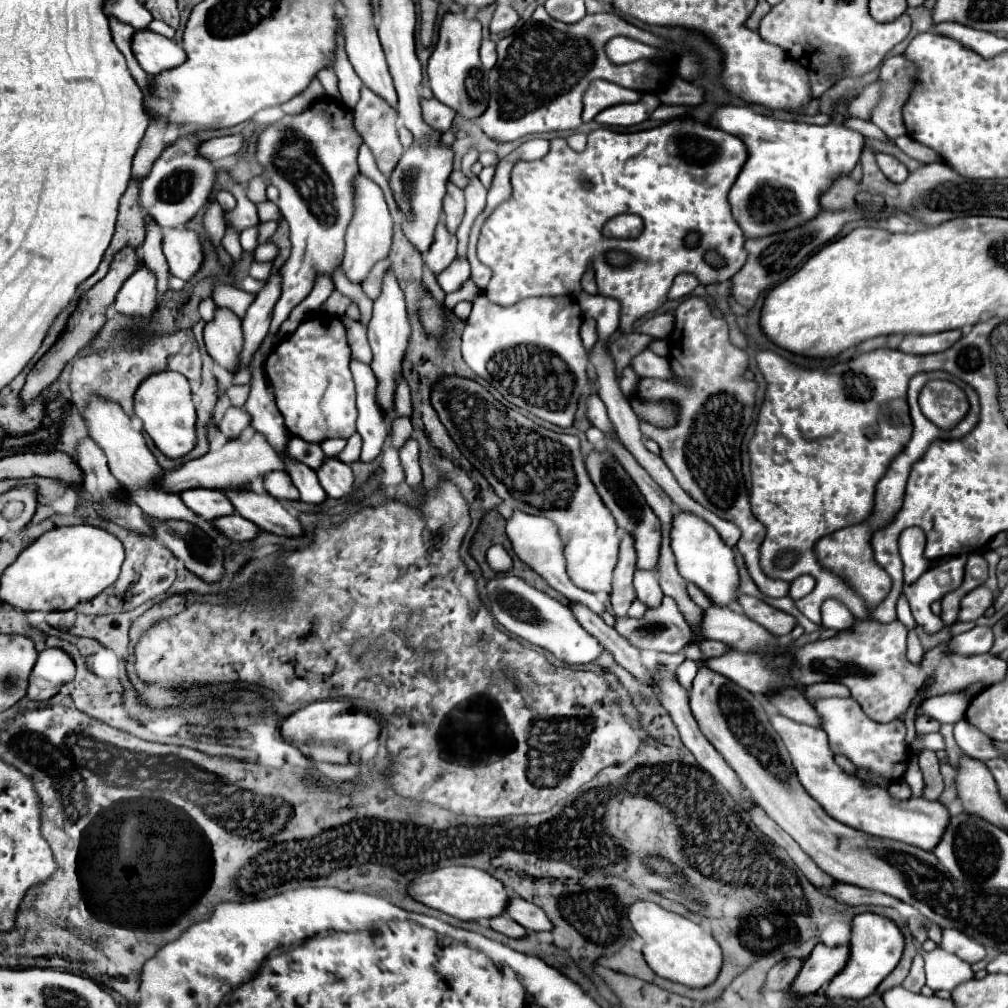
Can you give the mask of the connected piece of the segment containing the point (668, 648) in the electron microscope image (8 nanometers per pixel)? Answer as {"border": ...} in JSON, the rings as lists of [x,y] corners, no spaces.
{"border":[[[665,597],[659,609],[647,609],[643,619],[617,619],[615,629],[639,649],[677,653],[691,637],[689,625],[675,601]]]}

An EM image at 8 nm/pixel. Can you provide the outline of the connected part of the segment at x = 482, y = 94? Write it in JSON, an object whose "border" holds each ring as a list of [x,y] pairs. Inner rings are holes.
{"border":[[[447,11],[439,25],[439,39],[427,65],[429,87],[433,89],[433,95],[441,103],[453,107],[457,115],[463,115],[465,119],[481,117],[489,101],[487,77],[483,77],[483,71],[479,71],[481,69],[479,45],[481,45],[481,23],[477,19],[465,17],[465,11],[457,13]]]}

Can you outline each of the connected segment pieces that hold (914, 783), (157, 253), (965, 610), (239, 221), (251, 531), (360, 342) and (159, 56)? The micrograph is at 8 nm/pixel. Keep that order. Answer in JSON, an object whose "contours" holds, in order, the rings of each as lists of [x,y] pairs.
{"contours":[[[[911,757],[909,767],[907,767],[907,775],[903,779],[909,783],[909,787],[913,791],[913,797],[921,797],[921,793],[923,793],[923,777],[921,777],[921,771],[917,767],[917,759],[915,757]]],[[[145,217],[145,221],[147,221],[147,237],[145,237],[145,243],[141,247],[139,257],[155,271],[155,275],[157,275],[157,291],[165,293],[169,289],[167,287],[169,267],[167,267],[167,261],[165,261],[163,251],[161,251],[161,231],[159,231],[159,225],[153,223],[149,217]]],[[[977,587],[973,589],[971,593],[967,593],[961,601],[961,611],[959,611],[959,617],[957,621],[959,623],[967,623],[967,621],[977,621],[987,607],[993,605],[993,595],[987,587]]],[[[237,185],[232,188],[232,193],[237,199],[237,207],[233,211],[227,211],[223,213],[223,219],[225,219],[225,225],[235,229],[237,233],[241,233],[243,229],[247,227],[253,227],[255,223],[259,223],[259,217],[257,217],[257,209],[255,209],[255,203],[251,203],[245,195],[245,189],[241,185]]],[[[225,515],[211,521],[215,531],[227,537],[229,541],[249,541],[259,533],[259,527],[251,521],[243,519],[241,515]]],[[[341,317],[341,321],[347,327],[347,337],[349,337],[349,345],[351,345],[353,355],[359,361],[363,361],[363,363],[371,363],[373,355],[371,355],[371,347],[369,347],[369,341],[367,341],[365,329],[357,321],[353,321],[353,319]]],[[[149,29],[135,31],[133,43],[131,43],[133,55],[139,61],[139,65],[147,71],[147,75],[155,77],[157,73],[177,67],[185,61],[185,51],[169,41],[167,37],[153,33]]]]}

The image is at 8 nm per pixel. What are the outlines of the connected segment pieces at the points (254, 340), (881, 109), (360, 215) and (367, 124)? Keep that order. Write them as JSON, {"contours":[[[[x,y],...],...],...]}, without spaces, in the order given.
{"contours":[[[[271,273],[267,285],[257,293],[257,299],[247,309],[241,321],[245,345],[243,345],[243,351],[239,353],[239,367],[247,367],[251,363],[257,347],[261,347],[263,339],[267,337],[271,315],[273,315],[273,305],[279,299],[279,293],[281,293],[281,279],[277,273]]],[[[903,55],[889,57],[881,63],[881,99],[871,113],[871,123],[875,123],[891,141],[907,135],[901,119],[901,107],[907,101],[911,77],[915,77],[915,69],[911,69]]],[[[359,173],[355,177],[355,193],[357,193],[355,215],[353,215],[351,223],[347,225],[347,233],[345,233],[343,271],[351,281],[361,283],[367,277],[369,269],[379,259],[387,257],[389,245],[391,245],[391,235],[393,235],[393,221],[391,221],[391,215],[389,215],[381,187],[375,181],[371,181],[367,175]]],[[[361,89],[361,99],[353,109],[355,129],[363,135],[363,141],[369,145],[379,171],[389,177],[395,165],[403,155],[403,145],[397,133],[397,109],[387,107],[379,95]]]]}

